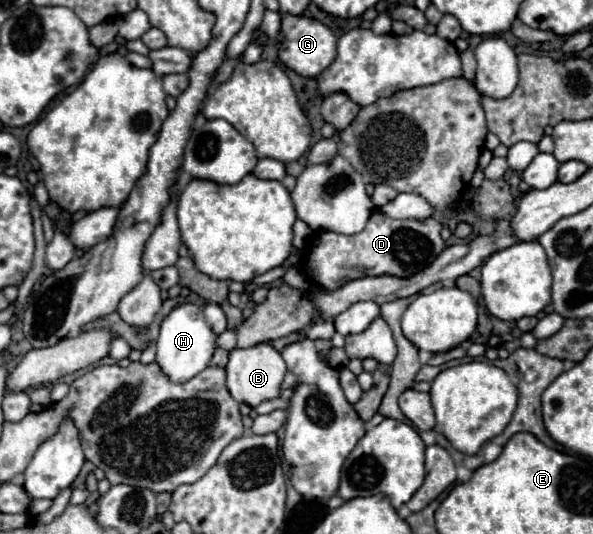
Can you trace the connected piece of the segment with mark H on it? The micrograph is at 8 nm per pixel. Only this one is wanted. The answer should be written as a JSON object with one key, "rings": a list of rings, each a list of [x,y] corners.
{"rings":[[[184,303],[174,307],[160,325],[160,337],[156,341],[156,363],[172,383],[186,383],[210,365],[214,349],[216,335],[210,331],[202,307],[194,303]]]}

